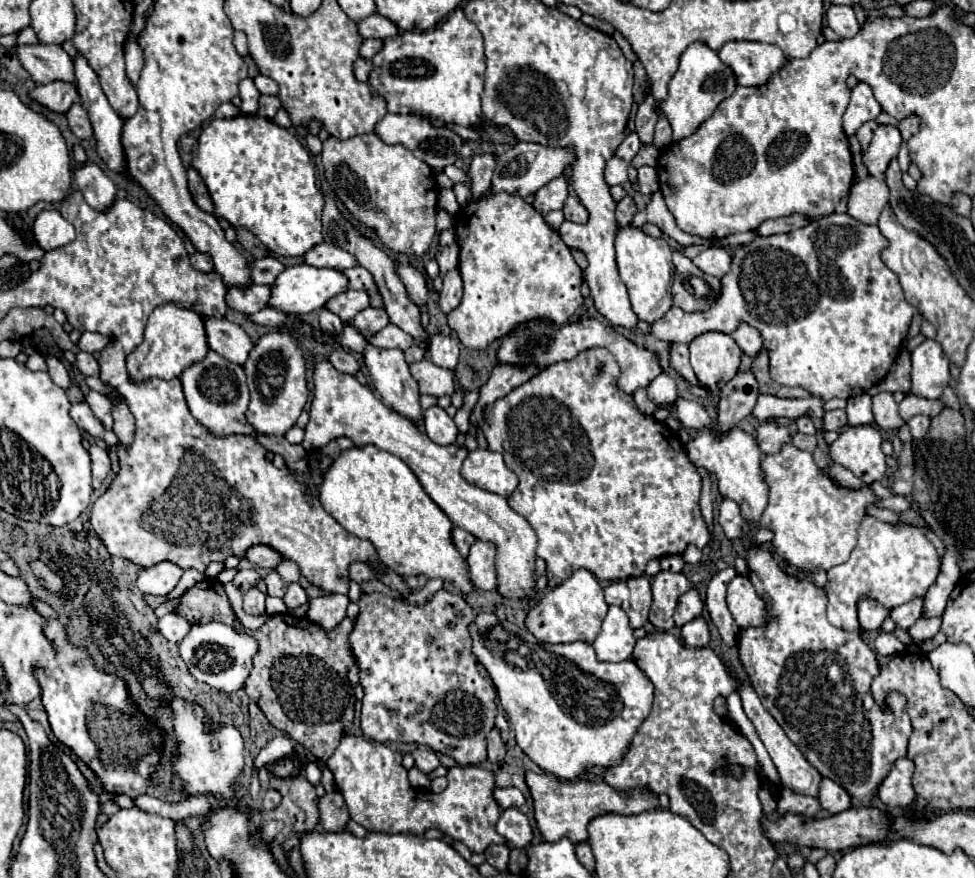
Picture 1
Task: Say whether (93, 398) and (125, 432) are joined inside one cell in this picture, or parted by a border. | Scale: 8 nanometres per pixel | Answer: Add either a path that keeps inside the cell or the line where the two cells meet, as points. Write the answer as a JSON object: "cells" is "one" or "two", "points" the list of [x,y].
{"cells":"two","points":[[104,394],[110,400],[112,406],[111,414],[113,417],[113,430]]}

